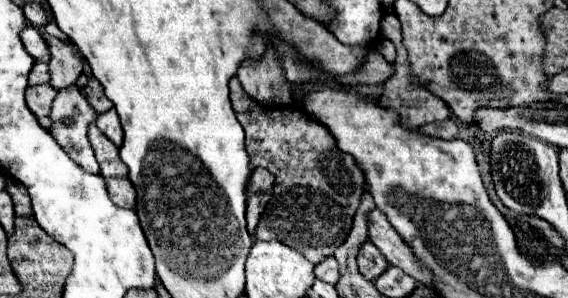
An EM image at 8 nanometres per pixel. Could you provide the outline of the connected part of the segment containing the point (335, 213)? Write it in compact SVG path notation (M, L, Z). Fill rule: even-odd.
M236 77L230 79L230 101L240 125L246 131L246 151L252 167L266 167L276 177L272 199L266 205L266 213L262 215L260 225L256 227L256 239L282 241L288 247L300 251L310 263L318 265L320 261L334 255L334 251L346 241L352 229L352 219L356 215L366 185L364 171L358 167L352 155L342 153L338 149L332 133L320 121L312 119L302 107L298 105L264 107L254 99L250 99L250 95L242 89Z

